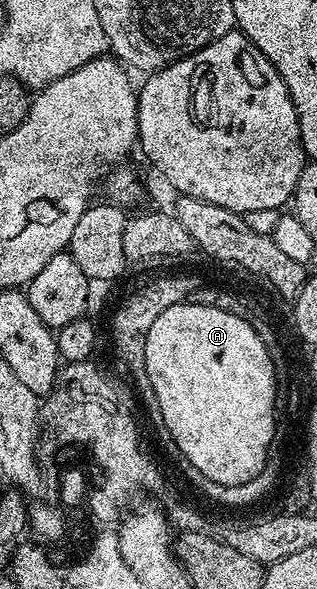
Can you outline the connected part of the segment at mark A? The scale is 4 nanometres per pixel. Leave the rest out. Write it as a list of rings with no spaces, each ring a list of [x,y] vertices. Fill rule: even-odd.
[[[188,300],[179,305],[167,308],[163,316],[155,320],[151,332],[147,335],[146,344],[146,374],[150,378],[151,387],[158,398],[159,412],[162,414],[162,427],[169,433],[171,441],[177,445],[176,453],[185,457],[191,464],[197,466],[199,472],[205,474],[208,480],[226,484],[249,481],[254,474],[259,473],[268,458],[269,448],[272,446],[272,433],[277,428],[278,408],[276,406],[277,370],[274,366],[275,358],[270,347],[259,340],[255,328],[251,328],[248,317],[240,318],[231,312],[220,311],[214,306],[202,306],[200,301]]]

